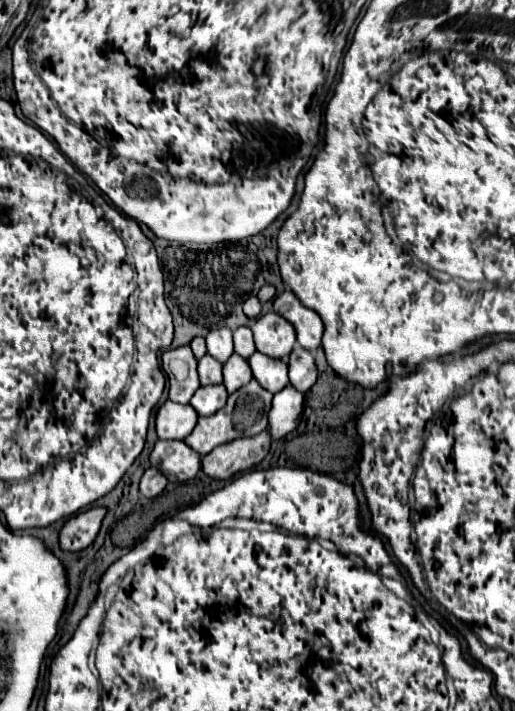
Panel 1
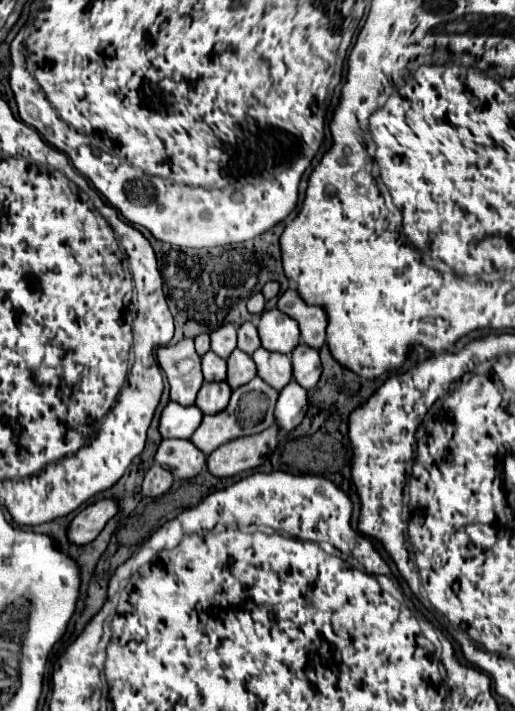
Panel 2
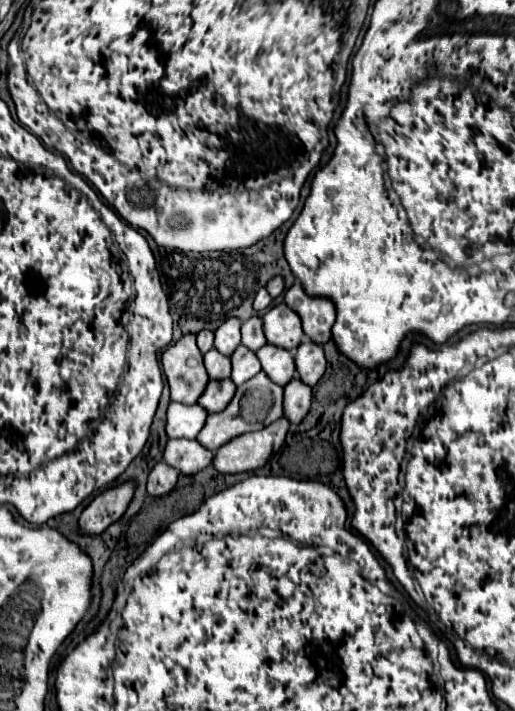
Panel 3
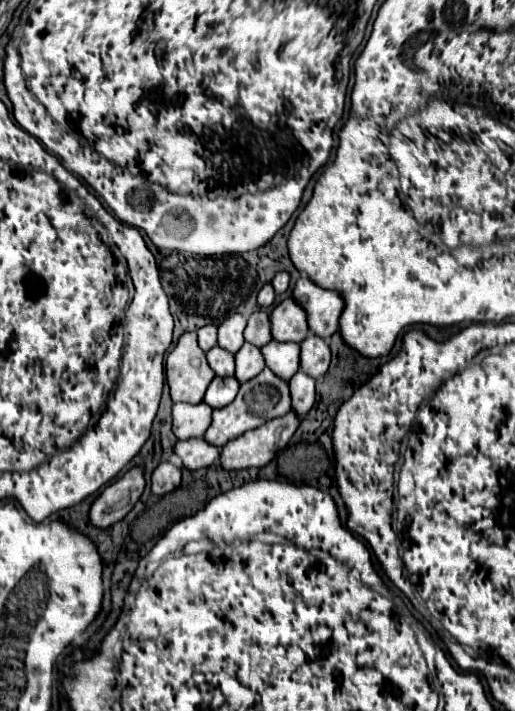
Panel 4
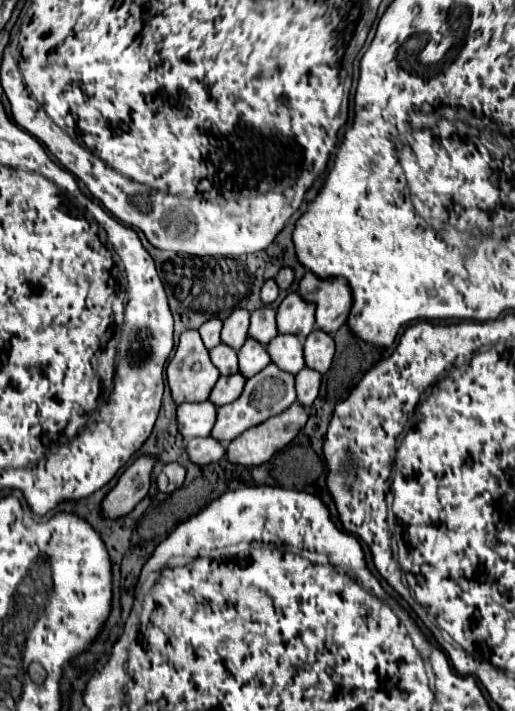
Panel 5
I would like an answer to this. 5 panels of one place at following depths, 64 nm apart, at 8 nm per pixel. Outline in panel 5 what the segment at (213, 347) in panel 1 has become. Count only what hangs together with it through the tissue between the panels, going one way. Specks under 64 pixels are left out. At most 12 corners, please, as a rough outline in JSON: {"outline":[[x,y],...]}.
{"outline":[[234,310],[222,342],[240,350],[248,338],[248,310]]}

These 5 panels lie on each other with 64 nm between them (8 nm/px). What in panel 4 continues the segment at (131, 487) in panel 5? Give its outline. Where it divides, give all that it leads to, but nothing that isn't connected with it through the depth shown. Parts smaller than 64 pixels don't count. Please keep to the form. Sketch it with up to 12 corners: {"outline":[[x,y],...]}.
{"outline":[[144,466],[130,468],[90,508],[106,528],[122,520],[146,488]]}

